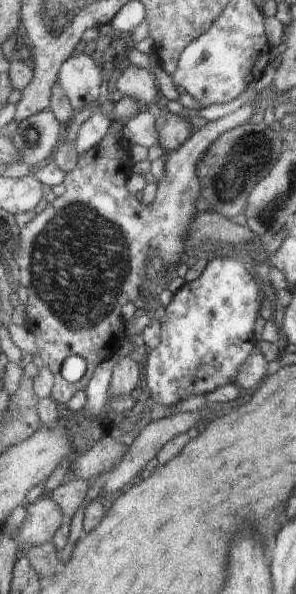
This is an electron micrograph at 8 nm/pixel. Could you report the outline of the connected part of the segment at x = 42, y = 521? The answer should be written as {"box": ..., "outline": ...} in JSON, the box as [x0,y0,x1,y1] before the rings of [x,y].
{"box":[16,495,64,547],"outline":[[[49,495],[27,504],[25,517],[16,534],[16,544],[22,547],[47,543],[60,530],[64,522],[63,510]]]}

